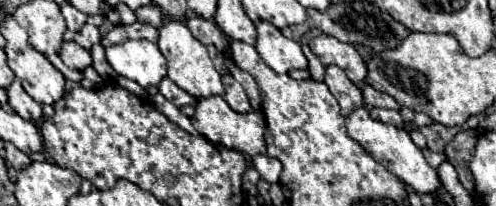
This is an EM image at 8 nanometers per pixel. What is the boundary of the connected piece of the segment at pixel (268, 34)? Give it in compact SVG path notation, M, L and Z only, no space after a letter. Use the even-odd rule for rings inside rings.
M259 21L255 23L255 27L257 27L255 49L275 73L307 69L307 59L301 53L299 43L283 37L283 33L269 21Z

